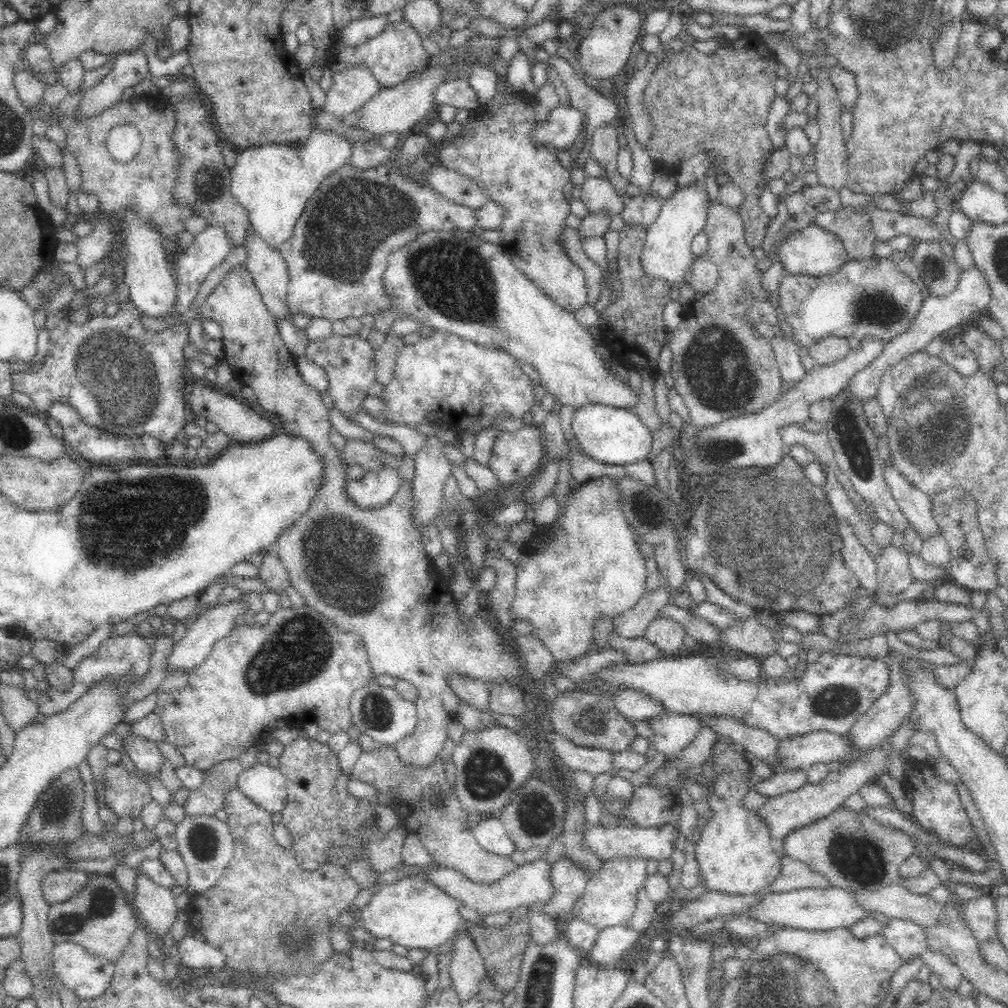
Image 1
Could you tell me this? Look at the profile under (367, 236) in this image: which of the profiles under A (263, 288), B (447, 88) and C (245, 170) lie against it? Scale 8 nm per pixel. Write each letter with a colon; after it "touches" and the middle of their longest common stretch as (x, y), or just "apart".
A: touches (287, 282)
B: apart
C: touches (308, 201)

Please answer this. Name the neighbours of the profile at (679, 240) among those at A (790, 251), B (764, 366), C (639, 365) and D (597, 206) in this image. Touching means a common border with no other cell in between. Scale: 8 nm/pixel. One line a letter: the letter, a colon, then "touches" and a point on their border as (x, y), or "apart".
A: apart
B: touches (706, 216)
C: touches (643, 270)
D: apart

